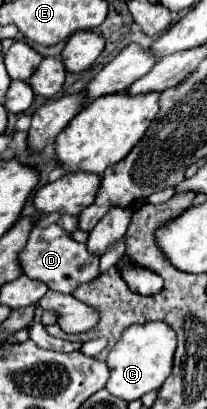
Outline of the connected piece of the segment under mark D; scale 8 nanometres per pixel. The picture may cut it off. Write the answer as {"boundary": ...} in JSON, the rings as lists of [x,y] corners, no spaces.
{"boundary":[[[51,223],[41,227],[33,225],[25,249],[19,253],[19,267],[23,275],[45,283],[49,289],[59,293],[71,293],[77,285],[89,283],[99,277],[99,257],[91,255],[83,243],[77,243],[69,237],[65,229]]]}

